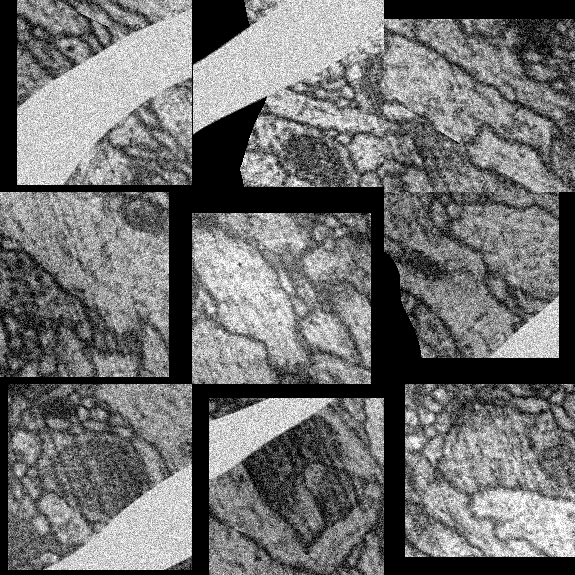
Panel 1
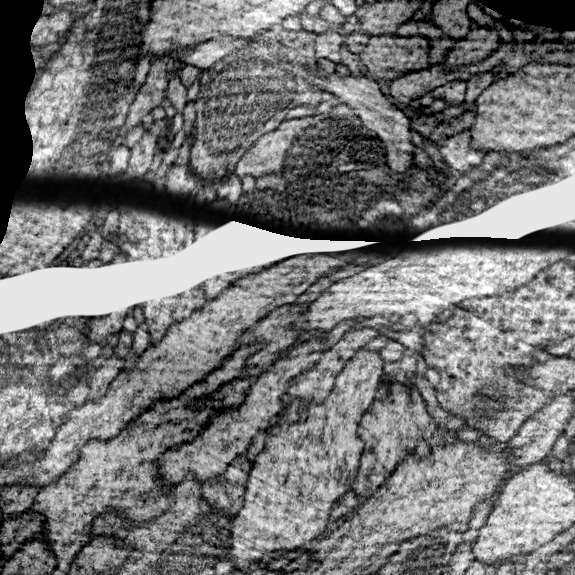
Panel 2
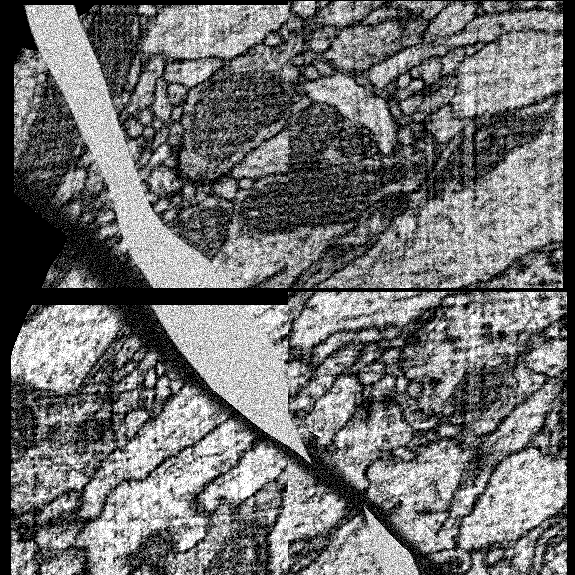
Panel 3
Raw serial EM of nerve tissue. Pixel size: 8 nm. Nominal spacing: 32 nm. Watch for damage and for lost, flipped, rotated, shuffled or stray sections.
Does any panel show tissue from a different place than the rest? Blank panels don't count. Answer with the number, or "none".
none

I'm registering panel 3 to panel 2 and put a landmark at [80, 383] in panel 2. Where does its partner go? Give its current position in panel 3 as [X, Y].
[105, 436]

